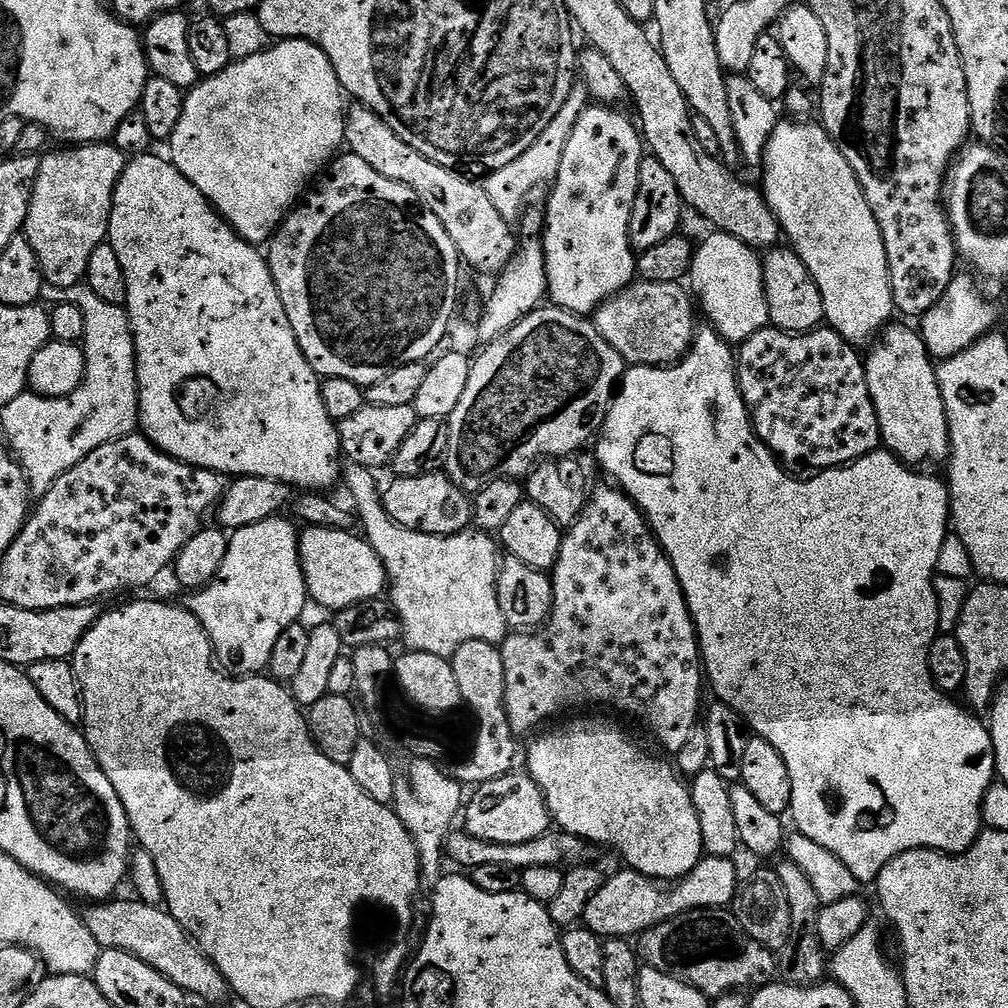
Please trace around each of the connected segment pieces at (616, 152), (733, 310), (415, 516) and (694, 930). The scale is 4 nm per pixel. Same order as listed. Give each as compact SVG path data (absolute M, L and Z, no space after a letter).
M590 106L578 122L574 122L574 134L570 134L570 142L566 142L566 150L562 150L562 166L558 166L558 174L550 188L552 197L544 212L542 239L548 279L547 299L555 307L585 318L591 317L600 305L637 279L637 253L628 231L640 185L638 166L646 155L646 145L633 117L620 111L624 110L616 106Z
M719 230L711 234L713 236L706 237L693 251L690 288L702 312L704 307L704 312L708 315L707 323L720 333L723 340L739 346L770 324L762 278L762 260L755 251L742 250L738 238Z
M443 471L431 472L418 478L396 478L389 488L383 489L384 509L386 514L394 522L398 522L403 528L409 528L422 534L434 534L435 536L453 536L465 531L472 524L472 500L469 493L462 491Z
M722 908L690 910L641 932L638 955L647 967L678 978L678 982L686 982L709 998L740 992L744 988L762 988L778 976L778 960L773 949L762 946L762 942L754 942L732 917L731 911Z

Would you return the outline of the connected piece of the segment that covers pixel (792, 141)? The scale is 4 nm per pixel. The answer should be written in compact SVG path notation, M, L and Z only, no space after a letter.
M804 118L787 119L777 123L764 148L764 197L778 218L781 233L798 258L802 258L822 294L827 327L833 328L848 344L867 345L879 336L881 328L894 316L882 230L866 202L864 188L850 162L846 162L842 150L838 150L824 125L819 122L807 124L809 121Z

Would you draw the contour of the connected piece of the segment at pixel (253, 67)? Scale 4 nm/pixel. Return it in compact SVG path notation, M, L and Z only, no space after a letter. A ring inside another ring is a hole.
M280 40L263 52L228 64L217 76L201 79L185 95L182 118L178 118L170 141L170 159L246 243L267 245L313 181L341 151L346 119L344 100L338 74L334 74L330 58L317 44L309 40Z

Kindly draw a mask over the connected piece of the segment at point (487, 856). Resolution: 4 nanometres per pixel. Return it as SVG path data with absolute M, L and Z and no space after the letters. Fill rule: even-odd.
M454 830L449 833L445 841L445 855L451 863L452 861L456 862L464 867L464 870L471 870L478 866L487 866L488 864L510 866L511 868L521 870L530 866L554 866L561 870L567 870L575 868L589 859L589 841L583 835L577 834L572 830L556 831L560 832L549 830L530 842L499 844L498 842L486 842L480 838L474 838L466 830Z

